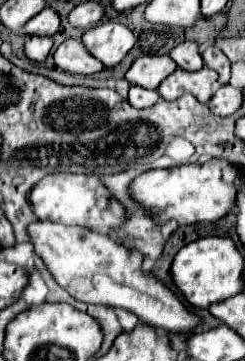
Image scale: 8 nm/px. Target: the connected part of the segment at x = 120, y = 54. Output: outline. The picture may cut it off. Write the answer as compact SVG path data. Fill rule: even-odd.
M108 21L108 23L92 27L90 31L84 31L82 43L90 51L90 55L94 55L98 61L102 61L102 65L106 69L112 69L134 47L136 37L132 35L132 31L126 25Z

